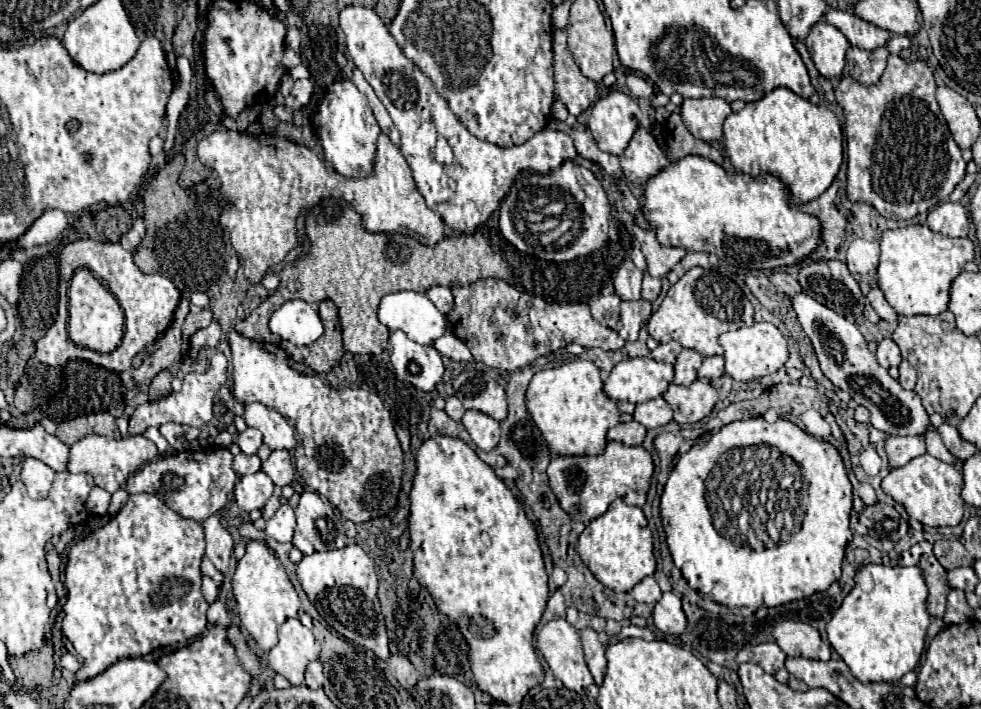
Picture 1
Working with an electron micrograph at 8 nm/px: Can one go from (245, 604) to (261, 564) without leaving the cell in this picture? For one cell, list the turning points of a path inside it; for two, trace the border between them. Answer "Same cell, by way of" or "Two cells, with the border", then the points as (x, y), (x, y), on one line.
Same cell, by way of (256, 584)

